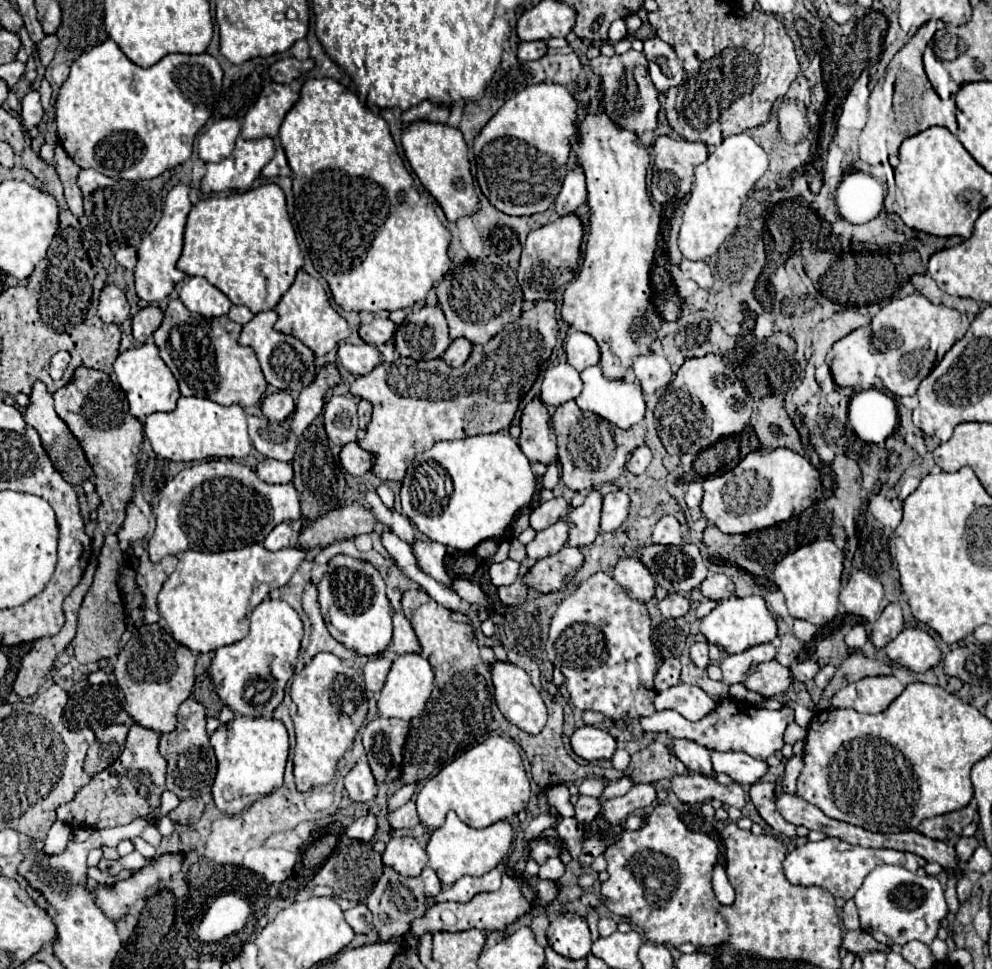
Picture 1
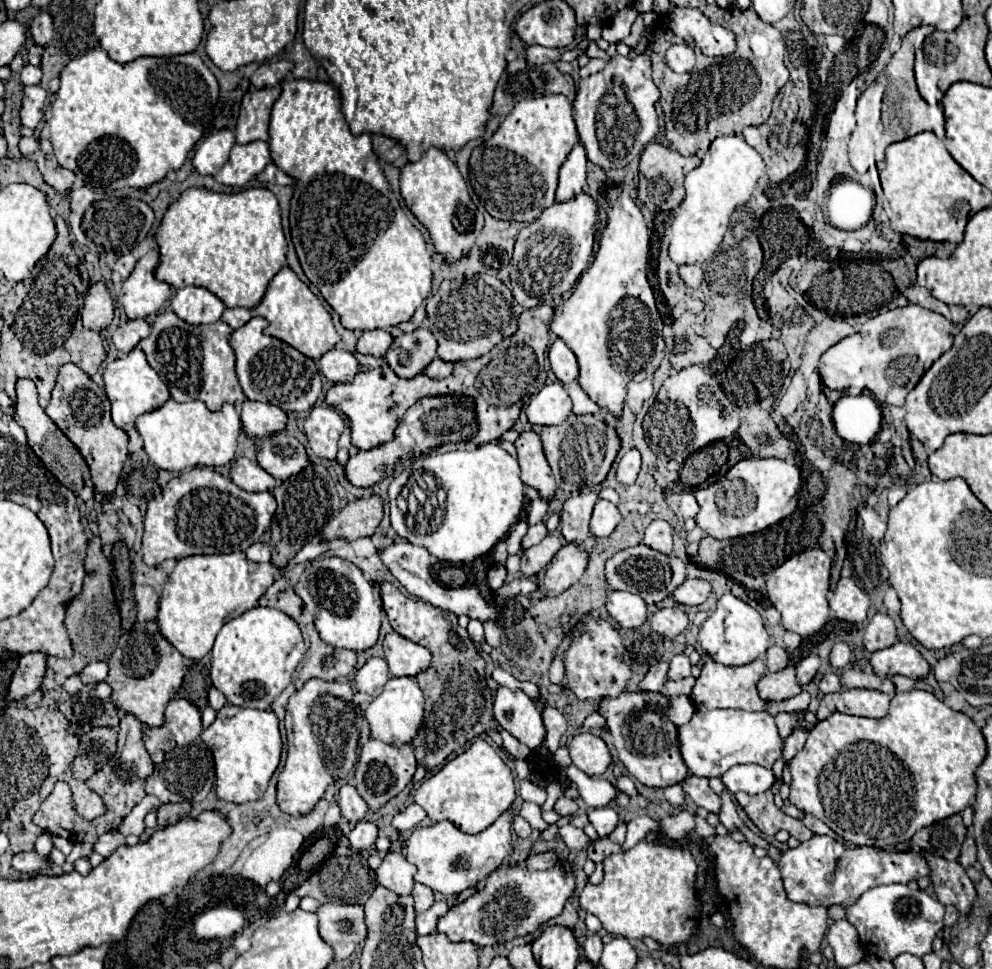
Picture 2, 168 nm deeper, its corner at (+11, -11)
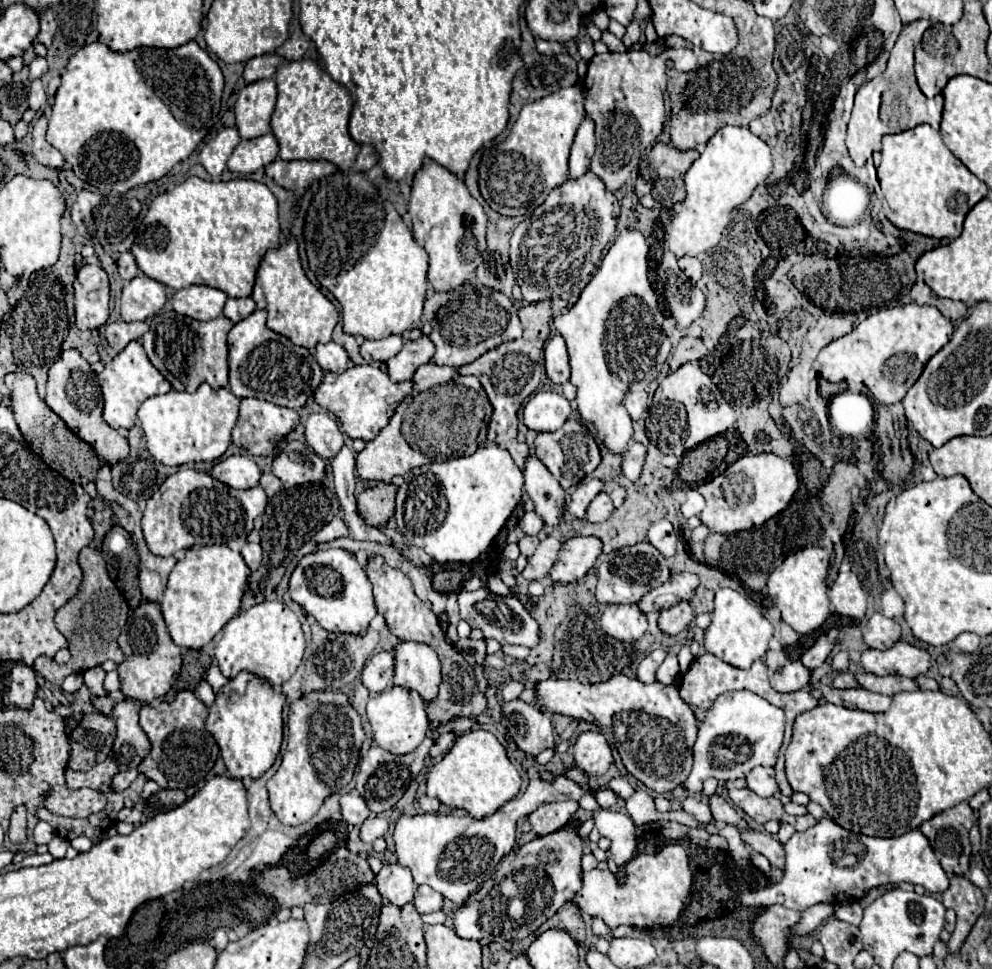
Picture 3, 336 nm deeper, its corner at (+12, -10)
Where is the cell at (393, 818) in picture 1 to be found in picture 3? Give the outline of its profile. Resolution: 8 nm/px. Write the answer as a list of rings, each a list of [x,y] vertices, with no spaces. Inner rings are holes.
[[[426,795],[418,797],[416,803],[418,803],[418,807],[420,807],[422,813],[436,813],[436,811],[440,809],[440,801],[436,801],[436,799],[428,799]]]

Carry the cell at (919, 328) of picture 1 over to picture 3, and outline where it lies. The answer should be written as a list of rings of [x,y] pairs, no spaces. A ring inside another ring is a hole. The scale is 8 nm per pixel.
[[[908,303],[883,308],[866,317],[852,333],[826,345],[816,359],[816,369],[832,383],[846,381],[853,387],[853,383],[864,381],[874,399],[894,405],[900,403],[908,389],[918,381],[928,359],[948,343],[952,331],[952,323],[936,307]]]

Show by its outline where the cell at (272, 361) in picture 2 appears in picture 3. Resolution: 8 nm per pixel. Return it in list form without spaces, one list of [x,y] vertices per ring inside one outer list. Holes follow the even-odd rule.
[[[256,309],[250,317],[238,321],[228,333],[230,391],[236,397],[256,397],[280,407],[300,409],[322,383],[324,371],[314,355],[304,347],[292,345],[284,335],[266,327],[266,311]]]

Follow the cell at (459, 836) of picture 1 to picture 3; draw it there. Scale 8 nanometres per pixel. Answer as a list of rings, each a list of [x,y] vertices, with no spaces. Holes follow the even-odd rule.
[[[560,775],[552,783],[530,779],[522,797],[510,799],[488,819],[476,821],[472,817],[460,817],[452,813],[400,817],[394,829],[398,863],[412,871],[416,885],[426,883],[452,903],[462,905],[472,893],[482,887],[484,879],[494,873],[494,867],[500,863],[500,859],[512,851],[516,823],[520,817],[528,817],[532,811],[548,801],[578,801],[582,795],[584,791],[574,781]]]

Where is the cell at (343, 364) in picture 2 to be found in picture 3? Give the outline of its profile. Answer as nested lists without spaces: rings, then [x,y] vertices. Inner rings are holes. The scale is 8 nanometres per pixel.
[[[330,341],[326,345],[316,345],[314,357],[324,371],[332,371],[332,373],[344,373],[348,369],[348,361],[350,361],[346,349],[334,341]]]

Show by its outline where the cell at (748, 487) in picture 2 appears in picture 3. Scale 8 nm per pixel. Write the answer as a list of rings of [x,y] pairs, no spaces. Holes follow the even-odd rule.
[[[772,453],[744,455],[730,465],[722,475],[698,487],[706,499],[706,507],[700,513],[700,521],[712,533],[736,533],[758,527],[784,511],[798,491],[798,470],[789,459]]]

